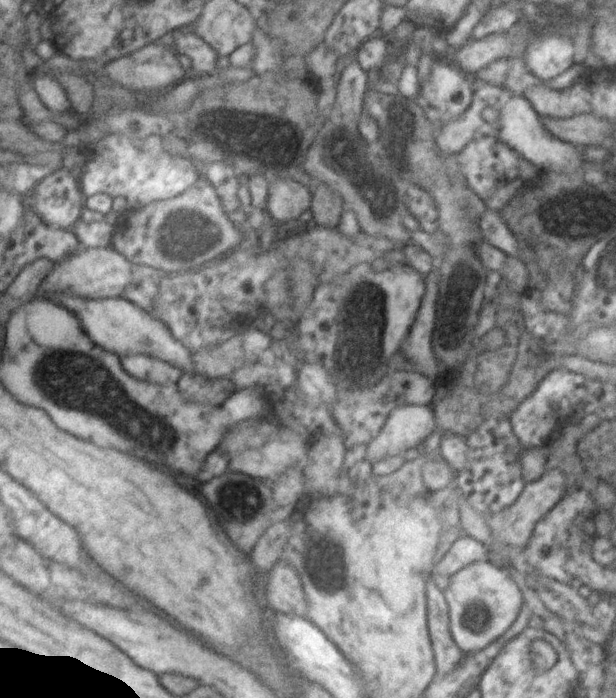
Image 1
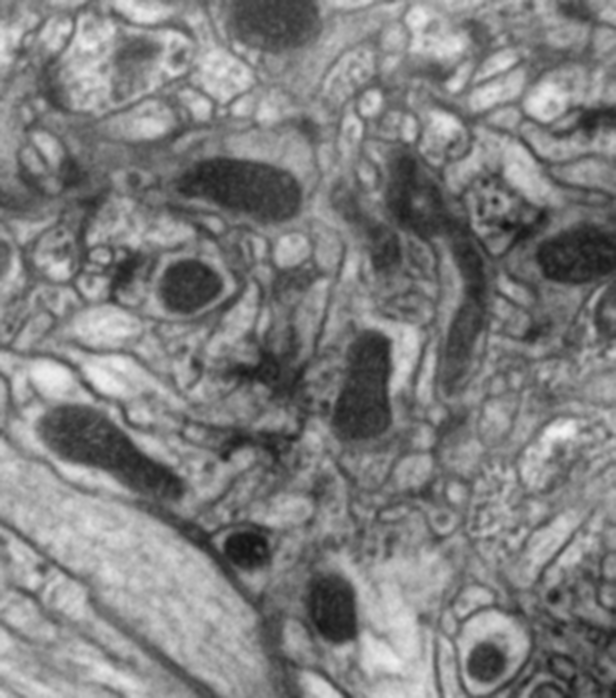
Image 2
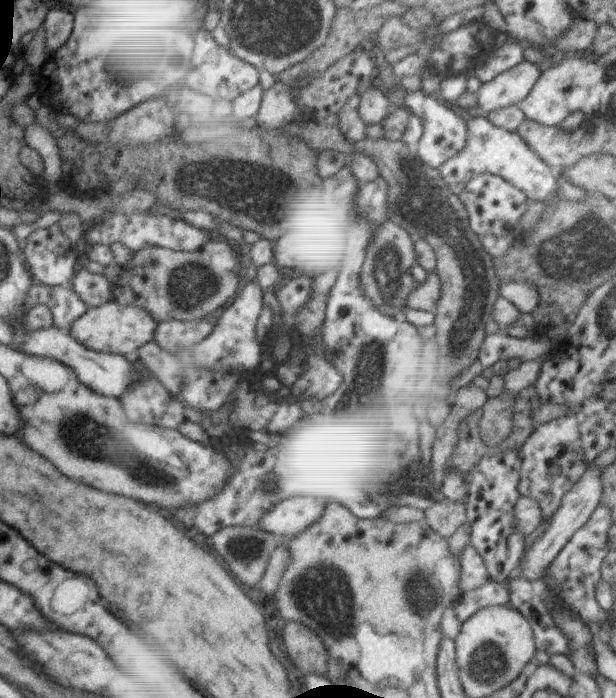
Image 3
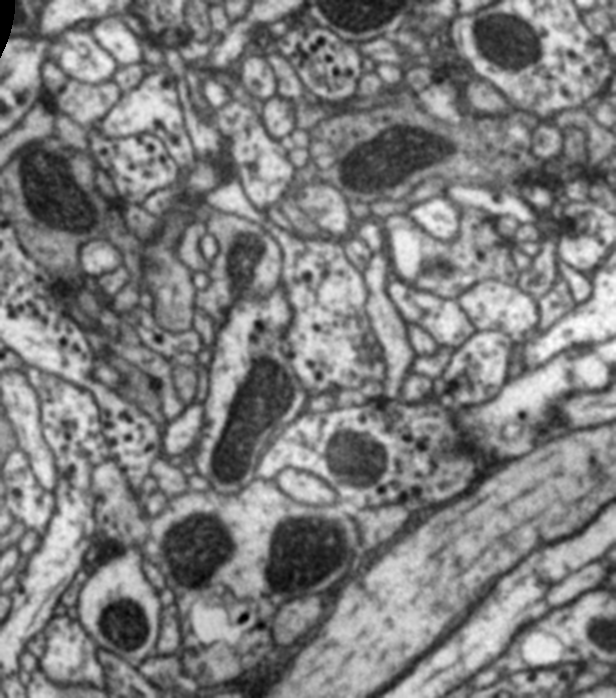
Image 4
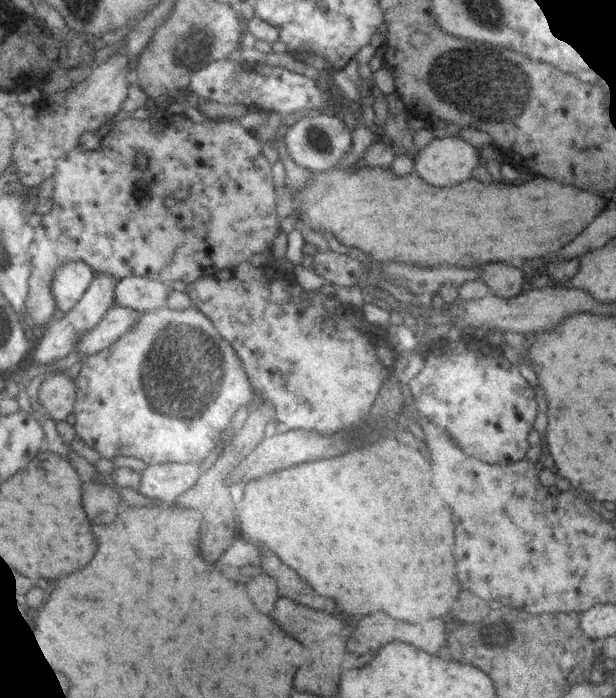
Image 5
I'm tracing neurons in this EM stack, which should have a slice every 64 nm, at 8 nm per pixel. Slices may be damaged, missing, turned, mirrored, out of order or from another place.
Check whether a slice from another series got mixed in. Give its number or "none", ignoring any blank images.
5

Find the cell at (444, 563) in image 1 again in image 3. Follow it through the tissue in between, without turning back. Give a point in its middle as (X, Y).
(492, 593)

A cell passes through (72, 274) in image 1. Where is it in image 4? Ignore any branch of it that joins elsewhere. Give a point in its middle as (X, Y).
(494, 307)

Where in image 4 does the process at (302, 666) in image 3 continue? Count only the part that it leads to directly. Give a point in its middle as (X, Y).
(293, 620)

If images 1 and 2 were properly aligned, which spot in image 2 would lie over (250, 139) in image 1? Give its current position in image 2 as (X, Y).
(250, 189)

